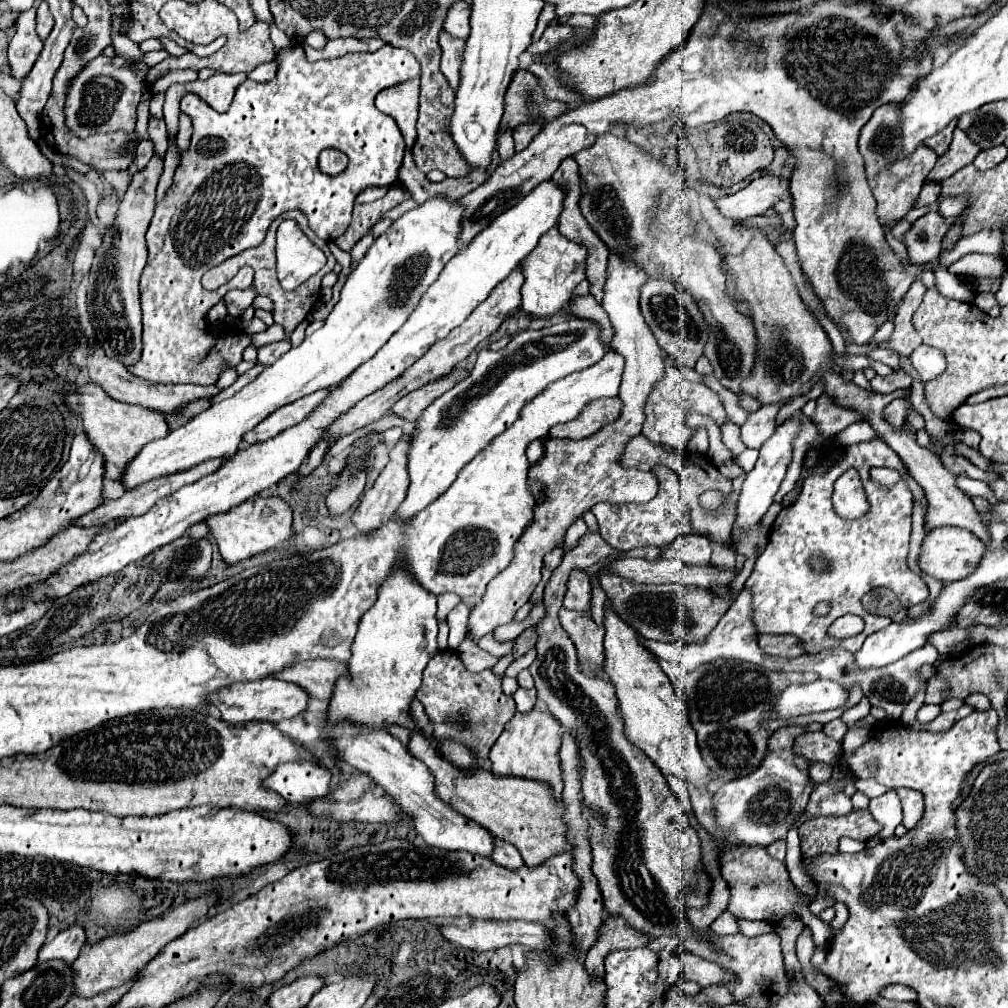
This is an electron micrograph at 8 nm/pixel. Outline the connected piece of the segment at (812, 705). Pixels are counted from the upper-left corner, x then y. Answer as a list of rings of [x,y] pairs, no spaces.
[[[819,679],[809,685],[789,685],[775,703],[777,717],[795,717],[827,709],[841,709],[849,699],[849,689],[835,681]]]

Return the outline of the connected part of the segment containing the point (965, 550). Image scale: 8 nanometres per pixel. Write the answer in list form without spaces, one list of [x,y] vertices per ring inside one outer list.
[[[937,527],[937,529],[931,529],[923,541],[919,567],[931,577],[943,583],[951,583],[951,581],[969,577],[977,569],[983,553],[985,553],[985,545],[971,531],[961,529],[961,527]]]

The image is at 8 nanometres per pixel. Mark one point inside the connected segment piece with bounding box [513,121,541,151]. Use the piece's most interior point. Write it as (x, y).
(522, 135)

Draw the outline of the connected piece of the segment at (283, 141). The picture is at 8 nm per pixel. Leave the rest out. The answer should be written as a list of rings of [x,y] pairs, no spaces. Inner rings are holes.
[[[287,47],[277,53],[277,61],[277,77],[269,83],[241,83],[229,111],[225,113],[217,113],[195,93],[181,97],[179,109],[193,121],[193,137],[191,147],[181,155],[181,165],[175,171],[173,187],[169,189],[167,197],[157,203],[147,231],[149,259],[139,287],[143,309],[143,357],[137,365],[129,367],[129,371],[137,377],[155,383],[217,383],[221,363],[237,365],[245,347],[249,345],[249,339],[215,337],[229,329],[209,329],[205,315],[229,289],[249,289],[253,283],[253,273],[235,275],[233,281],[227,281],[217,291],[207,291],[201,287],[203,273],[221,261],[259,245],[271,221],[289,209],[305,211],[309,217],[309,227],[323,241],[333,241],[347,231],[353,201],[363,189],[397,183],[405,141],[395,119],[381,113],[373,101],[381,89],[421,77],[421,65],[415,61],[415,55],[407,49],[383,47],[375,53],[351,53],[339,59],[309,63],[299,47]],[[327,147],[339,149],[349,157],[349,167],[341,175],[331,177],[319,171],[317,159]]]

